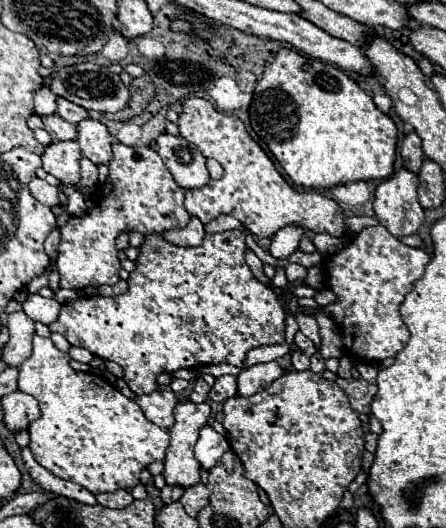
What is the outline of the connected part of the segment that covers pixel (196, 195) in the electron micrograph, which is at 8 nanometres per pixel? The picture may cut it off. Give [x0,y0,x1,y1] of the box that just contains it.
[178,97,346,237]

